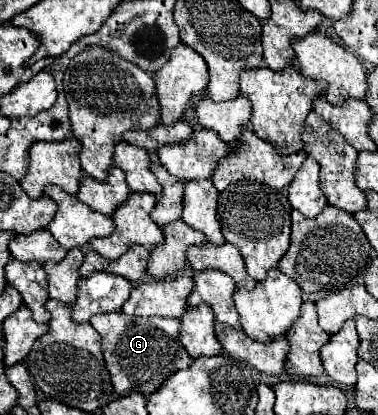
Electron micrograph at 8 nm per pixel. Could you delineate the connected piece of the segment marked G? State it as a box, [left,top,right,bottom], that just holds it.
[89,313,191,397]

